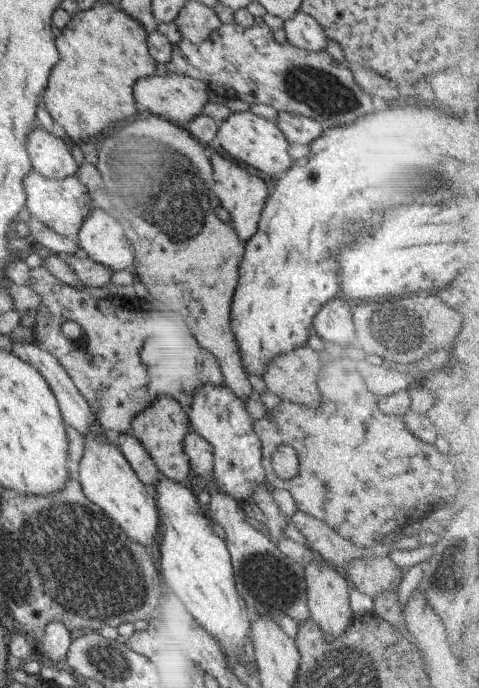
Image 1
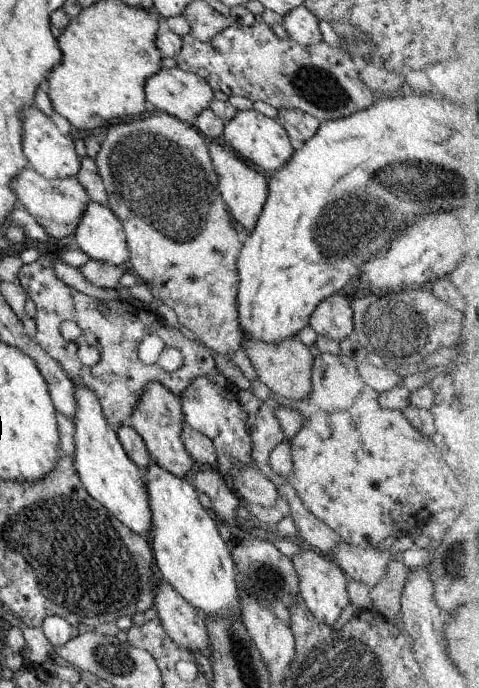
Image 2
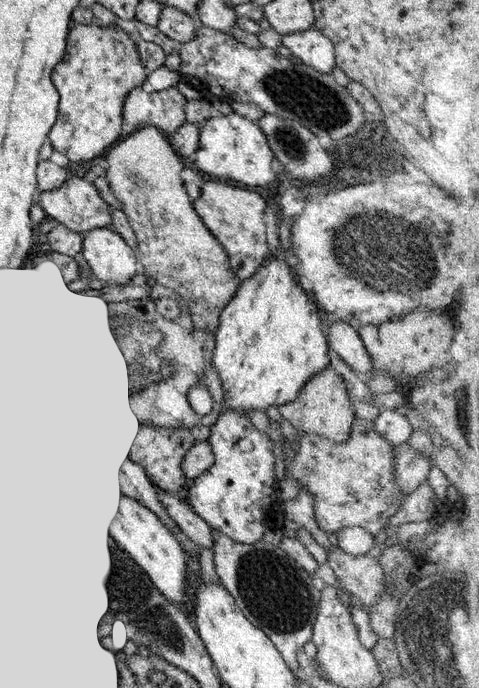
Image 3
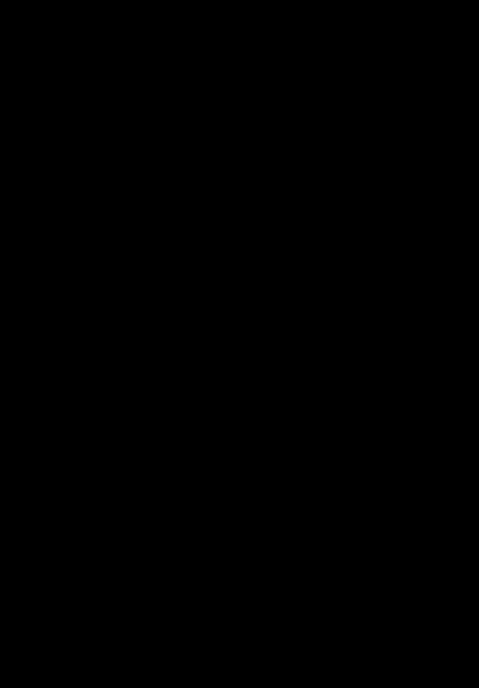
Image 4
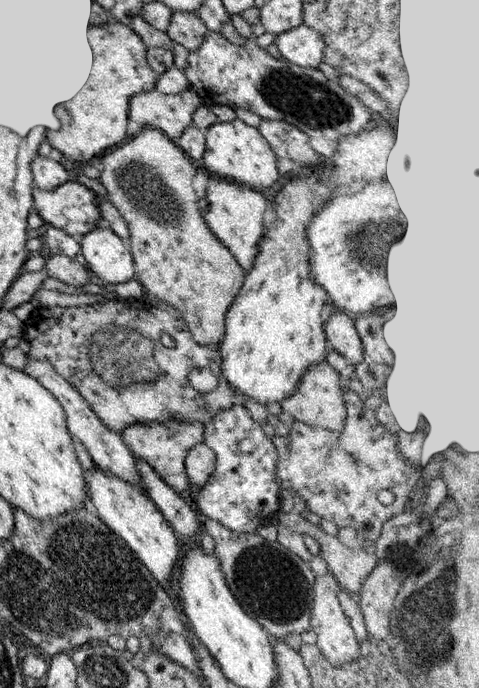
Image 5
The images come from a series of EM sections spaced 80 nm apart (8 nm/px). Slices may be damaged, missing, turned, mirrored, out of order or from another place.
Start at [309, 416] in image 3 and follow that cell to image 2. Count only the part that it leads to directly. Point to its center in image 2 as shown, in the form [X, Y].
[285, 368]

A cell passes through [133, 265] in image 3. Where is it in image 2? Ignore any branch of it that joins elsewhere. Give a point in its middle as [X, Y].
[100, 236]

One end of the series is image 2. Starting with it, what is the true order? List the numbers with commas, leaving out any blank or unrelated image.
2, 1, 5, 3

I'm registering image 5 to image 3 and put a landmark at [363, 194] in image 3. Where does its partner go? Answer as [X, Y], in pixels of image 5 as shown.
[359, 192]

